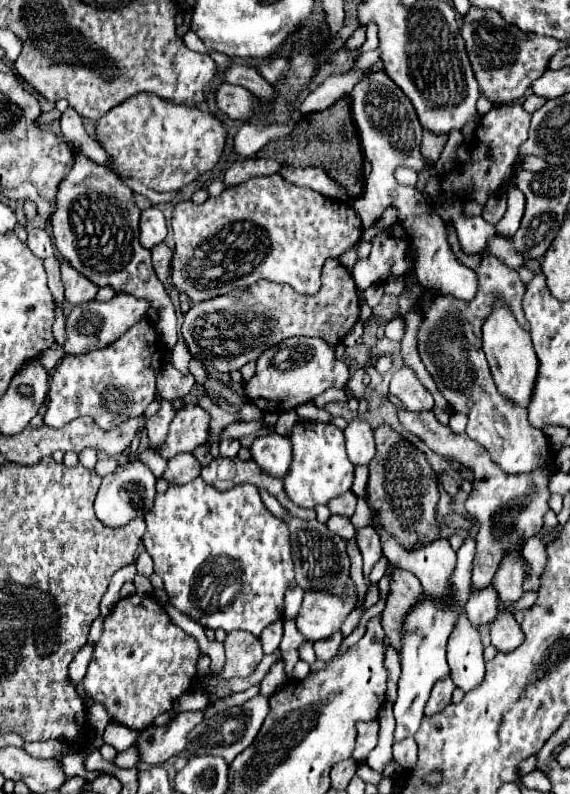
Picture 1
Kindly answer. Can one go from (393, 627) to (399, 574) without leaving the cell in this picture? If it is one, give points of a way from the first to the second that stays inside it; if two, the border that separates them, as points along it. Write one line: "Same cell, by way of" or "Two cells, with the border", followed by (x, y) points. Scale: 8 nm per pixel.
Same cell, by way of (400, 601)

